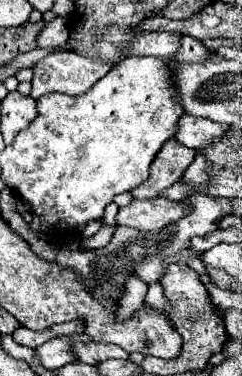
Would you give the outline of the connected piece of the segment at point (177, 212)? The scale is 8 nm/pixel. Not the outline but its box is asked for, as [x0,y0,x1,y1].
[116,197,190,231]

